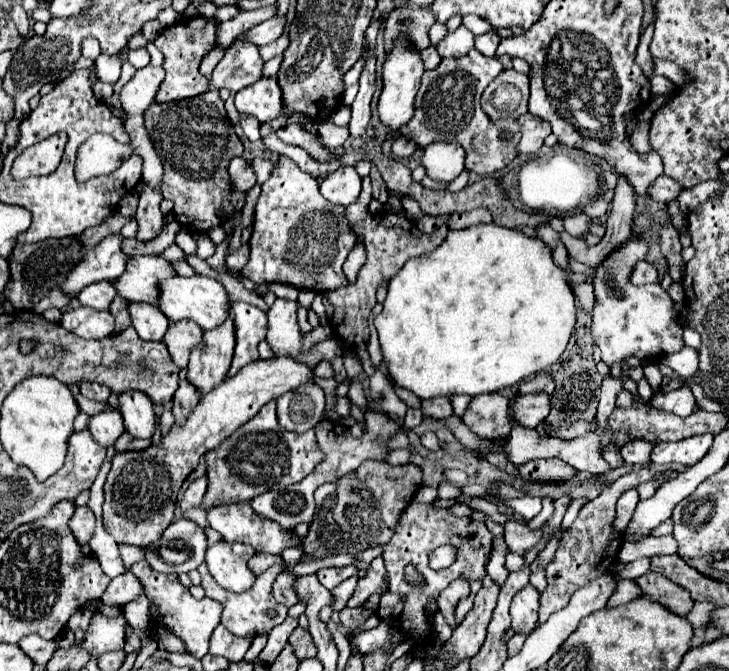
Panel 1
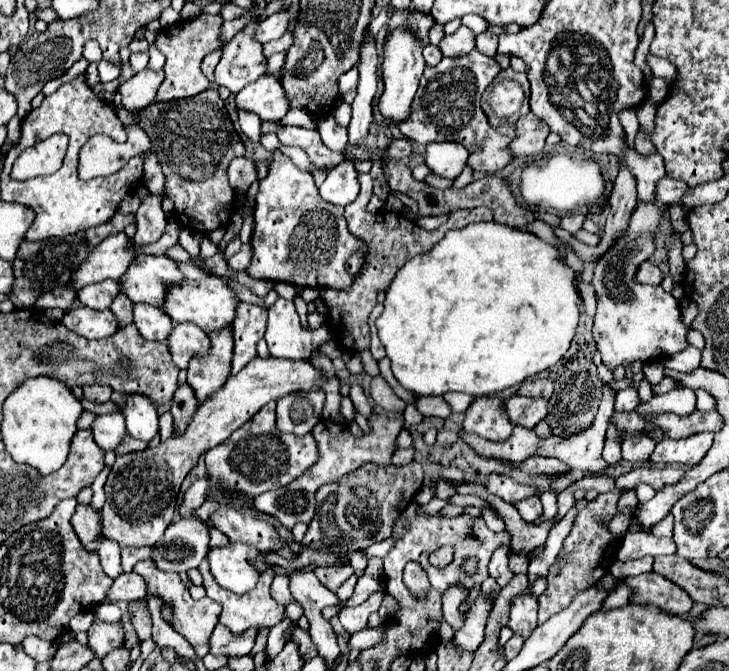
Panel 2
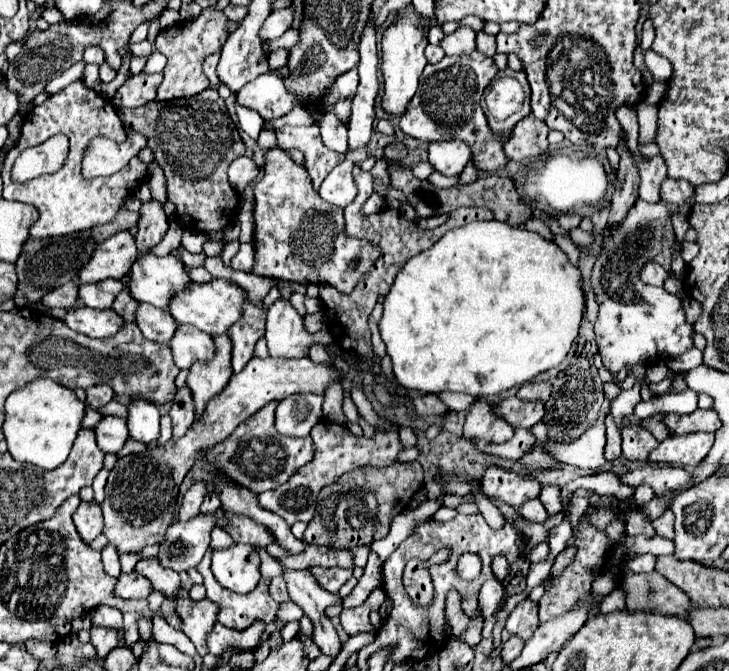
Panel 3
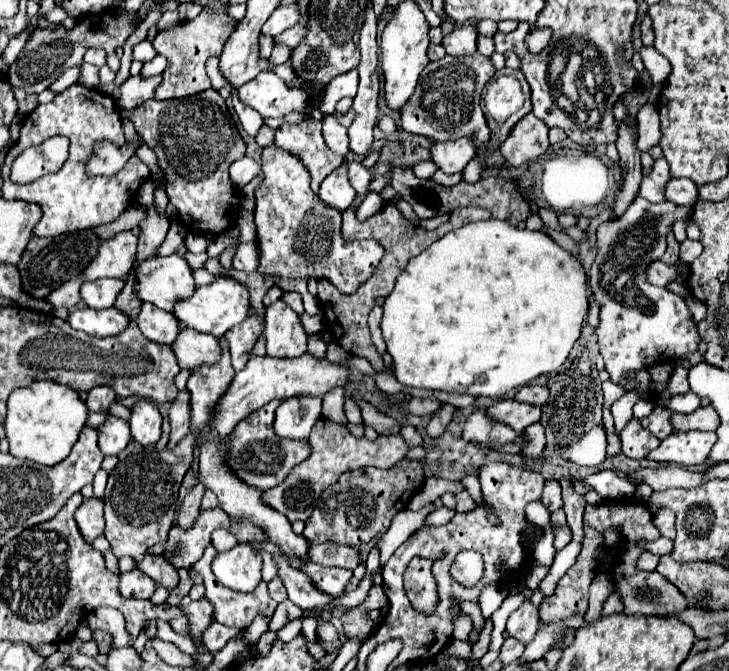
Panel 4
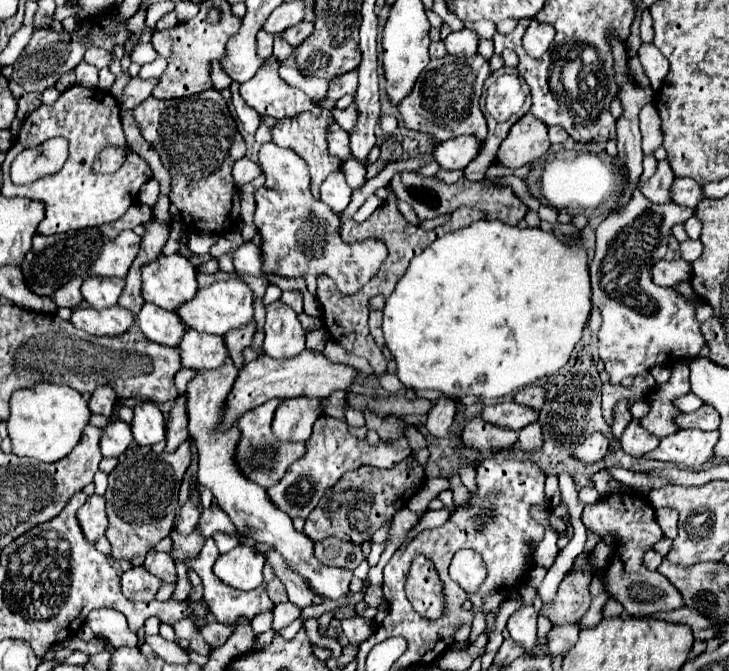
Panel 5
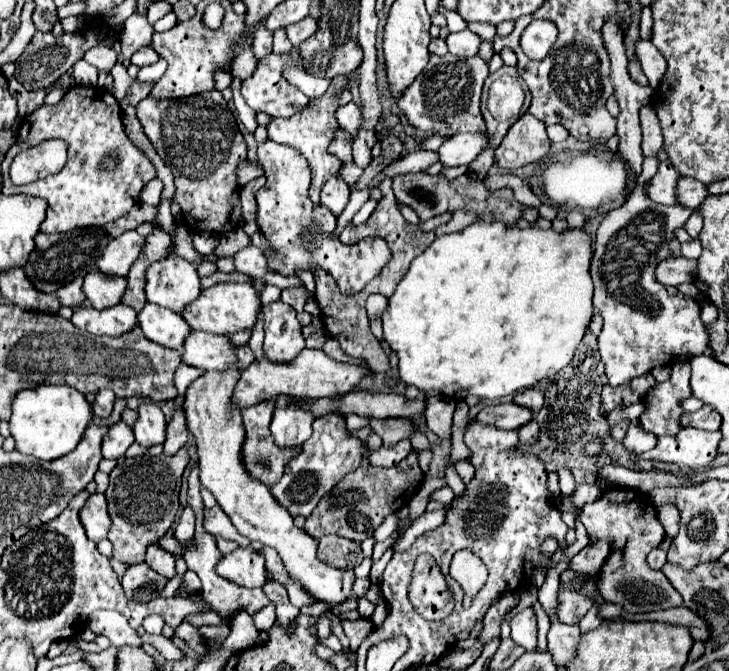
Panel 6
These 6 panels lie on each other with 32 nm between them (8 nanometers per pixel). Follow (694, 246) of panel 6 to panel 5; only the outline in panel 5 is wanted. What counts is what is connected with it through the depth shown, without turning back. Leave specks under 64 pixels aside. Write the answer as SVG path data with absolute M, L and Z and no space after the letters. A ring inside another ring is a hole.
M686 240L680 244L680 252L686 262L694 262L702 254L702 244L700 240Z

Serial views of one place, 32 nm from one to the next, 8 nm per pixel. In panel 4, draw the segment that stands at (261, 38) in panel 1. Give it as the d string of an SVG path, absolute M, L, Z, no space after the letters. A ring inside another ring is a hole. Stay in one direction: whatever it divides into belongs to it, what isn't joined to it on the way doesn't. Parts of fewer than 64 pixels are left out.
M290 4L290 6L280 6L276 8L270 18L266 20L266 24L262 26L262 34L264 36L272 36L276 38L278 34L282 34L284 30L292 28L300 18L300 12L298 12L298 6L296 4Z

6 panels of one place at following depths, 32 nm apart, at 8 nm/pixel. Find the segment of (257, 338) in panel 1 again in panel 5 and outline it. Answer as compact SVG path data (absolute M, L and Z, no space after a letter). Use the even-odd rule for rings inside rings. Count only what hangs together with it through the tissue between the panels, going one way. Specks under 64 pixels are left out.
M250 320L248 324L244 324L244 326L236 328L234 332L228 332L228 334L224 336L224 340L226 340L226 344L228 344L228 350L230 350L230 356L232 356L232 362L234 362L234 366L236 366L238 370L244 366L242 350L246 350L246 348L252 346L252 338L254 338L256 330L258 330L256 320Z

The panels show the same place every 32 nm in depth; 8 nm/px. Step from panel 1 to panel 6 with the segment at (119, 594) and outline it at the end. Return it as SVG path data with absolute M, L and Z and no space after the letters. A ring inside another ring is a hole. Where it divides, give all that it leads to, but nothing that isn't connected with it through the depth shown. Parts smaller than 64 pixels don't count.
M136 564L130 566L122 576L122 588L128 600L136 602L150 602L158 598L160 590L166 586L166 578L156 574L154 570L148 570L148 564Z

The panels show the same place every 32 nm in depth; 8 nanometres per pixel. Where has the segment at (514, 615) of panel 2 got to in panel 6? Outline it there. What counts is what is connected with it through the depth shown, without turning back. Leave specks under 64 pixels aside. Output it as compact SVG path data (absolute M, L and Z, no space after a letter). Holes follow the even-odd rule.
M524 608L510 620L510 636L518 646L526 650L536 648L536 612L534 608Z

